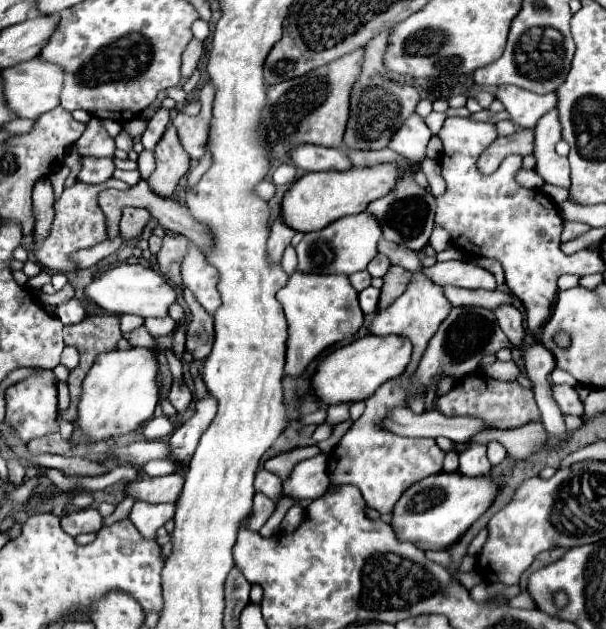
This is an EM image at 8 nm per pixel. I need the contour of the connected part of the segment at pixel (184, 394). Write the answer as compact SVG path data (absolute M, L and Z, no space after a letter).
M174 383L170 393L168 393L168 399L170 403L174 405L174 409L178 413L186 413L190 409L190 403L192 403L192 395L190 395L190 389L184 385L184 383Z

